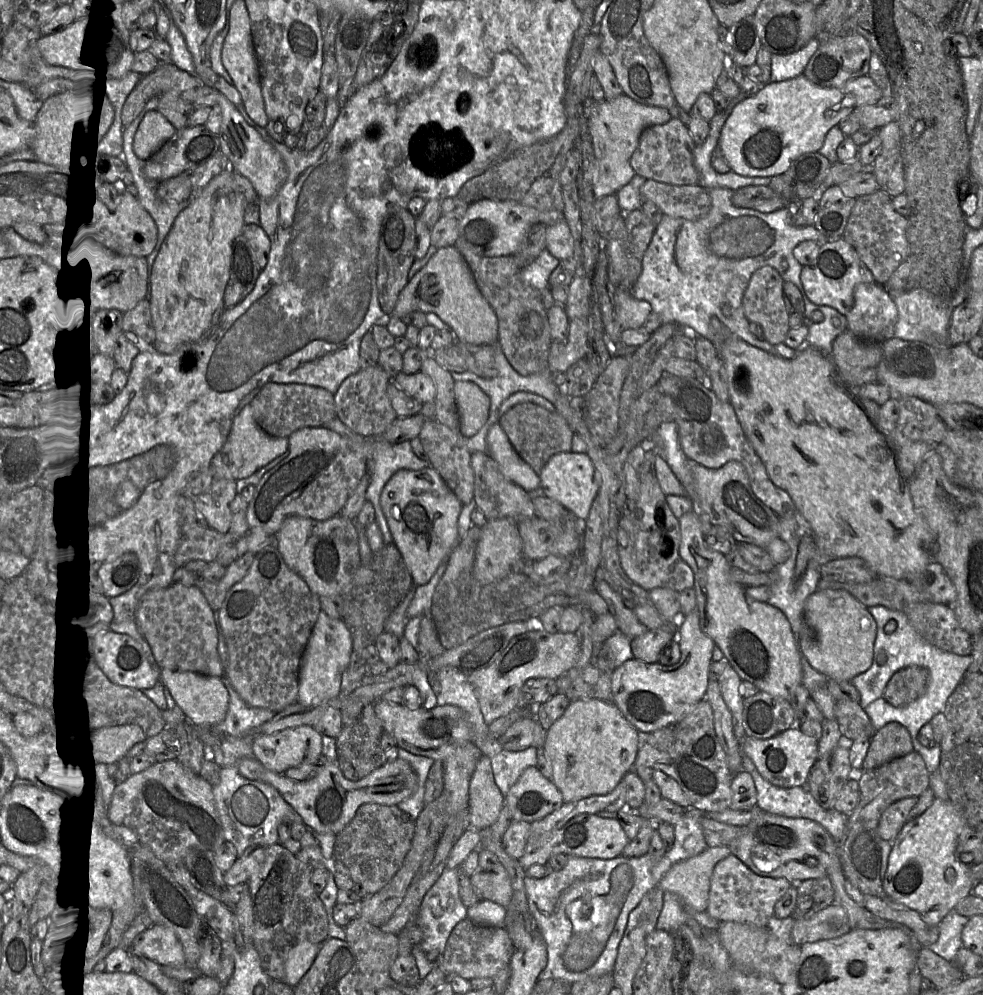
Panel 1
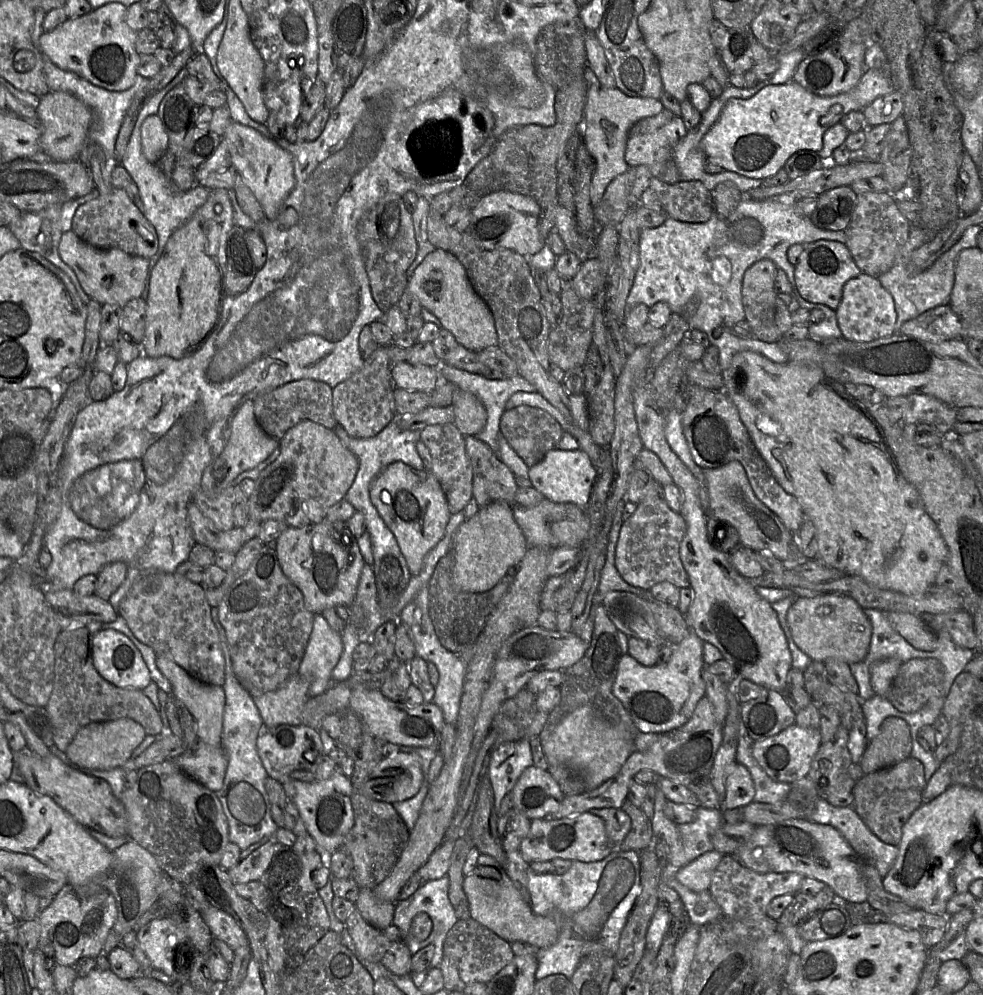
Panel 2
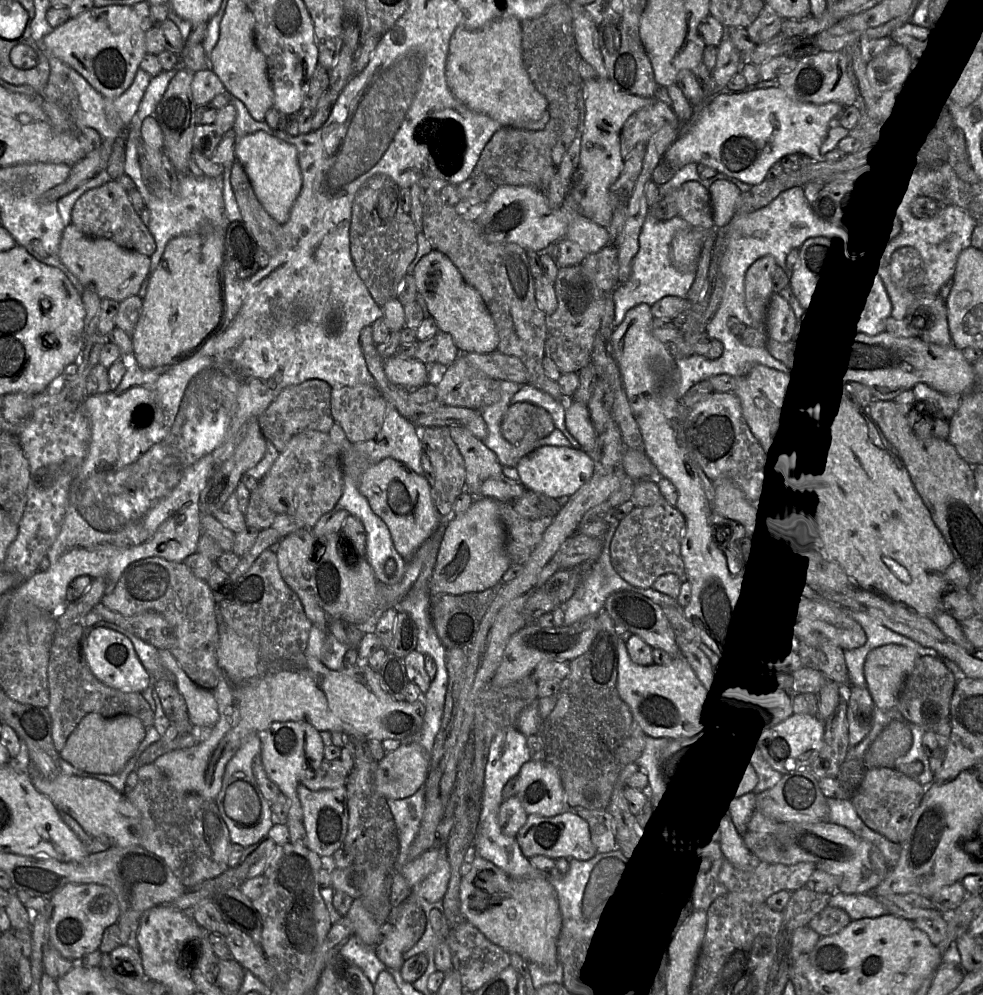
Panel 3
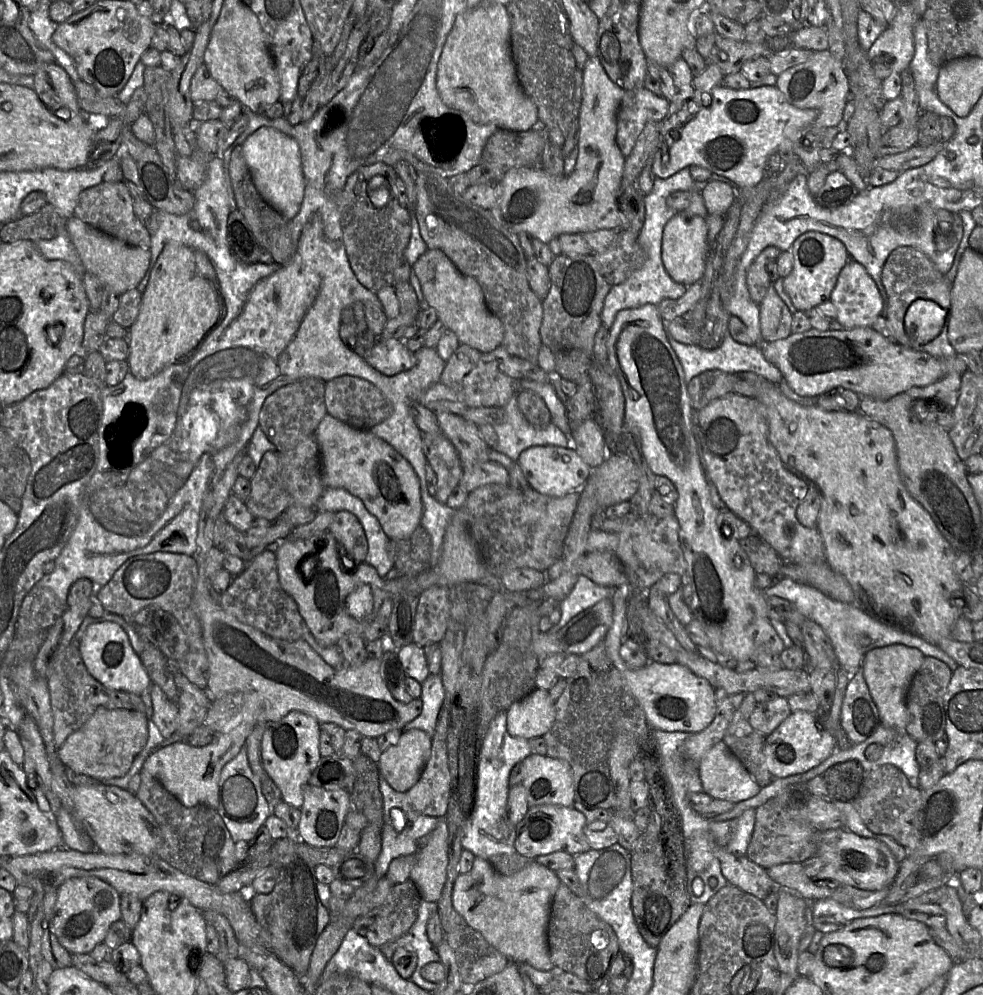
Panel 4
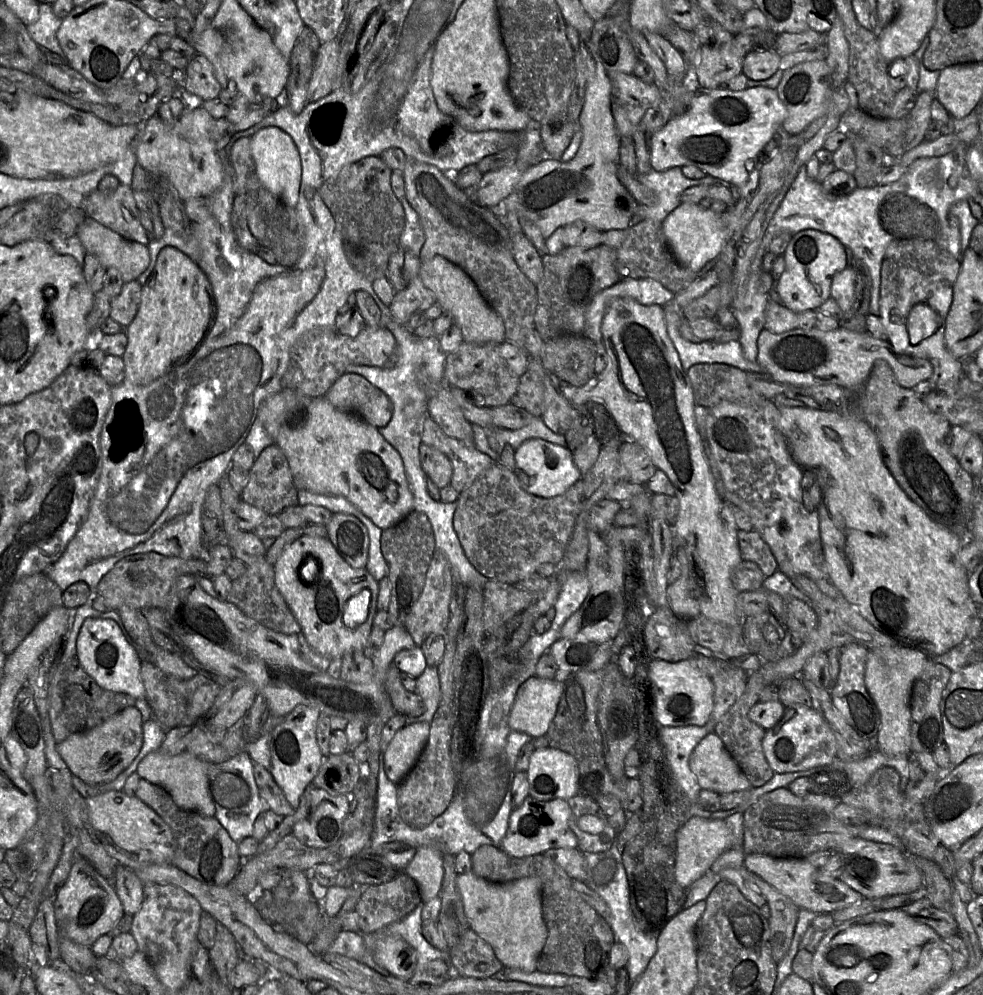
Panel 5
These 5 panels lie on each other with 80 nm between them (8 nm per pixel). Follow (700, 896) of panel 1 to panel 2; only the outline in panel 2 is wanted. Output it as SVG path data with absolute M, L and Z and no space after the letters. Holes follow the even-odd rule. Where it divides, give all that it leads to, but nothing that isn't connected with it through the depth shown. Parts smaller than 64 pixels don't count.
M712 850L683 866L676 874L678 881L687 888L701 892L709 890L713 873L724 854Z

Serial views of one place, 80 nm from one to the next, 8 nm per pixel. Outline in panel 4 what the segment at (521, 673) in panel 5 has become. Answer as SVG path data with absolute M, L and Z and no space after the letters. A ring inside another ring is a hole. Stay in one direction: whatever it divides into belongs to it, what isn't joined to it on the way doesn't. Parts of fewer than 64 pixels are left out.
M579 575L567 597L561 601L559 608L561 618L553 625L550 632L556 632L573 617L592 607L599 601L613 596L614 587L600 586L585 575ZM507 711L499 712L491 721L480 746L476 805L464 827L461 842L464 850L486 860L495 855L517 853L516 826L509 820L507 813L509 776L513 767L530 754L529 739L512 736L507 730ZM380 774L379 787L383 797L384 824L381 833L382 848L376 862L374 863L375 867L373 876L384 877L393 860L407 855L415 855L421 847L421 840L429 835L436 828L440 820L445 820L445 818L431 817L417 812L413 808L413 805L407 793L400 793L395 791Z

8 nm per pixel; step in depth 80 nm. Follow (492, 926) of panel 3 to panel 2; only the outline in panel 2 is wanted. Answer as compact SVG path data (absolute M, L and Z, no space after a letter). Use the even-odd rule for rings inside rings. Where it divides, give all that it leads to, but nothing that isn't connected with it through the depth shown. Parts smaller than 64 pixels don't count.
M480 854L473 872L464 878L463 889L469 902L470 918L509 943L521 941L543 949L558 940L561 929L558 918L533 913L502 865L492 856Z

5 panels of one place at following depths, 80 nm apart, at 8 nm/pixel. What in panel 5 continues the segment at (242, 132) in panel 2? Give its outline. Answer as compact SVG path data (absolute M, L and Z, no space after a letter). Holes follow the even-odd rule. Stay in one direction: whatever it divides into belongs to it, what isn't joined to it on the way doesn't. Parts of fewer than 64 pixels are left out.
M278 127L260 129L251 137L251 154L261 184L285 205L296 208L301 185L301 160L293 139Z

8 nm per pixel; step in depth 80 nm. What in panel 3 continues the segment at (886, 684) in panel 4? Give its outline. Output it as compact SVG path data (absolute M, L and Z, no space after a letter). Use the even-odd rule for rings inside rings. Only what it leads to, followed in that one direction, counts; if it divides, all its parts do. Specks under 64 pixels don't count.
M887 644L868 653L864 676L876 707L881 710L897 708L902 683L919 657L914 650L898 644Z

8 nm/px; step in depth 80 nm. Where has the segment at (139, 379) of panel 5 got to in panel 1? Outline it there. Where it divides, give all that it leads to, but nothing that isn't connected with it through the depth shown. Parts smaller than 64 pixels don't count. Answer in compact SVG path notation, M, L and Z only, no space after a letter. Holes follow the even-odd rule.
M231 168L213 178L206 187L195 191L186 207L176 217L164 239L147 277L146 300L150 302L155 341L152 348L171 354L179 346L206 338L224 313L224 292L230 278L231 251L234 239L243 233L246 200L237 188Z

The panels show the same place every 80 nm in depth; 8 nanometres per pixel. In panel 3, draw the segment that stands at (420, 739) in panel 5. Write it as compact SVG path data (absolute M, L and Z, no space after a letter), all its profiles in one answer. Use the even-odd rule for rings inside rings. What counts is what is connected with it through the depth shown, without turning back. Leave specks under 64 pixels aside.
M418 741L402 742L393 751L387 752L379 761L375 773L375 788L386 799L404 799L413 795L425 782L430 770L430 756Z

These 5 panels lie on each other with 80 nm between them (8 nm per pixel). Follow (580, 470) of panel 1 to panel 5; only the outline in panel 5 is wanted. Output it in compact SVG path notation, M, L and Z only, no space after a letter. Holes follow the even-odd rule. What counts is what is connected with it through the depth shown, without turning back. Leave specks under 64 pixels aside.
M532 438L514 450L515 475L521 486L536 496L551 498L563 494L583 477L573 462L573 453L567 448L546 440Z

